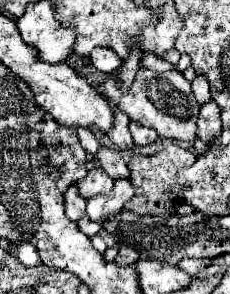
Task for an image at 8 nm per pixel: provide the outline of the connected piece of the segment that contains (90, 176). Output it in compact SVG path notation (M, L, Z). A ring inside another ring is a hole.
M93 169L87 173L83 181L77 183L77 189L79 189L79 195L85 199L93 195L105 195L113 189L113 179L107 173L103 173L103 169Z

